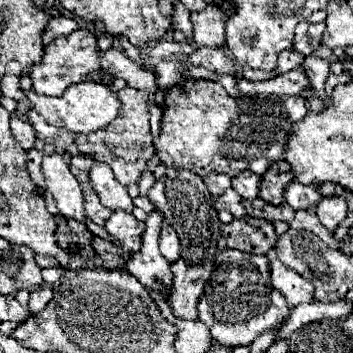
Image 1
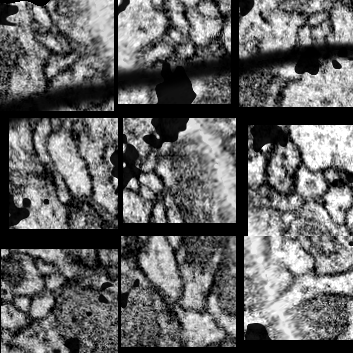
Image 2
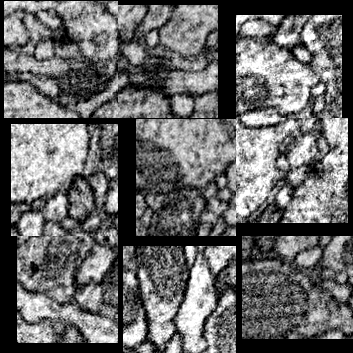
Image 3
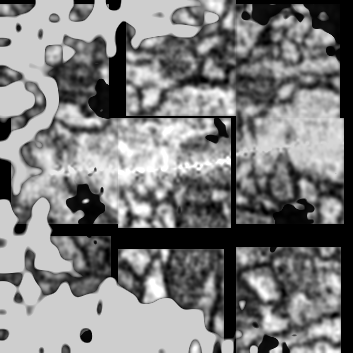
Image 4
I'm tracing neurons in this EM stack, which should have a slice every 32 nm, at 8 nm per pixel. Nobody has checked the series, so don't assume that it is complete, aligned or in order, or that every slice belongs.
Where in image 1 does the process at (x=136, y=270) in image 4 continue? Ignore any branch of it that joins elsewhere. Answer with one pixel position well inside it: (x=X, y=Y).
(x=124, y=227)

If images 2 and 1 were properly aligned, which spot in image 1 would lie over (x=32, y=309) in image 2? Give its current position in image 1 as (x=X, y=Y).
(x=30, y=303)

